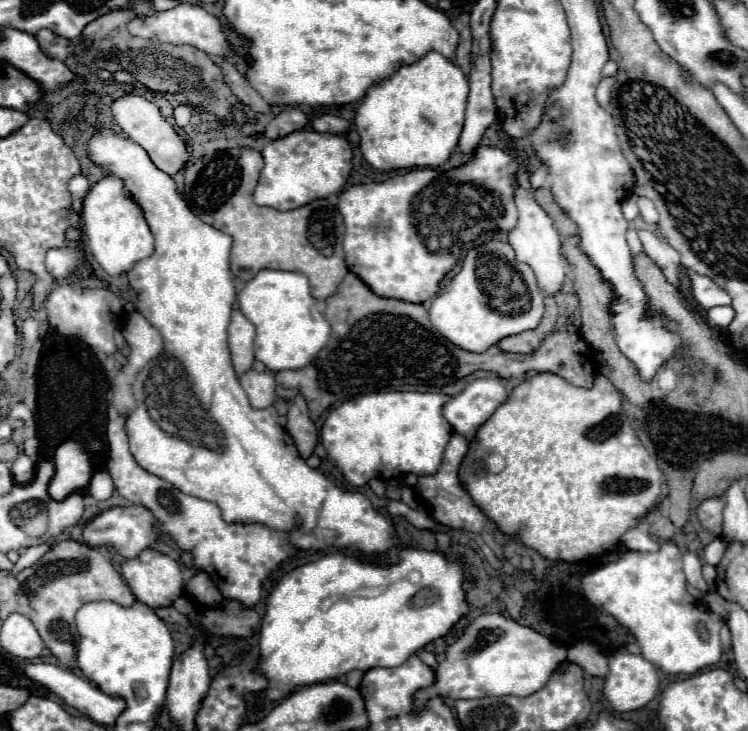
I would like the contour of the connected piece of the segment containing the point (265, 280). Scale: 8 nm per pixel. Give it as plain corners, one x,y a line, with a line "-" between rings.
271,269
259,271
241,289
241,293
239,293
239,309
257,327
255,359
263,361
269,371
303,369
303,367
307,367
315,359
315,355
327,345
329,335
331,335
331,325
325,319
323,311
319,309
317,299
313,299
313,295
309,291
307,277
303,273
295,273
295,271
271,271

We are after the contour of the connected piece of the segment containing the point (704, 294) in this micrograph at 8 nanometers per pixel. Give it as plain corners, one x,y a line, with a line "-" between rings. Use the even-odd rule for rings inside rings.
691,275
691,289
693,289
695,301
703,309
711,309
711,307
717,307
717,305
729,305
731,303
729,295
717,283
713,283
709,277

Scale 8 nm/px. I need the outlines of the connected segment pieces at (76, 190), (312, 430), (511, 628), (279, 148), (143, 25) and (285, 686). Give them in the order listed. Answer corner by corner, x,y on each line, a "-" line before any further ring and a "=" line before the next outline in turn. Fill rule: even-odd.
77,175
69,181
69,193
73,195
73,209
77,213
81,211
81,201
83,201
87,191
89,191
89,181
85,179
85,175
=
297,395
291,403
289,403
289,413
287,413
287,427
289,435
293,437
297,451
301,453
301,457
311,457
313,449
317,445
317,427
315,423
309,419
309,411
307,411
307,403
301,395
=
483,613
473,619
463,635
449,645
445,659
435,669
435,681
429,687
417,689
413,695
415,711
433,699
481,699
487,695
517,695
527,697
541,689
549,679
549,673
567,659
567,649
553,643
549,637
503,617
501,613
-
489,631
495,635
485,637
-
477,643
487,643
477,649
=
297,131
267,143
261,153
265,159
265,167
261,169
253,199
257,205
267,205
279,211
297,209
313,199
323,199
339,193
351,173
353,151
349,141
341,135
=
177,5
167,11
159,11
147,17
133,17
127,23
127,31
135,37
163,41
163,43
175,43
175,45
193,45
209,55
227,55
231,49
227,47
225,33
221,29
221,23
217,17
209,15
201,5
=
403,549
401,557
399,557
399,563
391,565
391,567
367,565
367,563
363,563
363,561
351,557
351,555
331,553
331,555
325,555
317,561
313,561
313,563
301,565
301,567
285,573
279,579
279,583
273,587
273,591
269,593
269,597
265,601
265,617
261,619
261,629
259,629
259,659
257,659
255,671
261,673
269,683
267,689
263,691
265,699
279,701
279,699
287,697
289,693
293,693
299,687
307,687
307,685
313,685
313,683
337,679
341,675
347,675
353,669
367,671
373,665
381,665
381,667
401,665
401,661
405,661
405,657
411,657
415,651
419,651
429,641
433,641
437,637
443,637
457,623
457,619
461,619
469,611
469,603
465,601
465,593
461,589
461,583
463,583
463,565
457,559
447,559
437,551
425,551
425,549

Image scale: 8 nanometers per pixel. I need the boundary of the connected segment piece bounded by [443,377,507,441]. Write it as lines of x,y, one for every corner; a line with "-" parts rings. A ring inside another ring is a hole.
499,377
477,379
443,407
443,415
457,433
471,441
473,429
477,431
503,403
507,403
507,389

